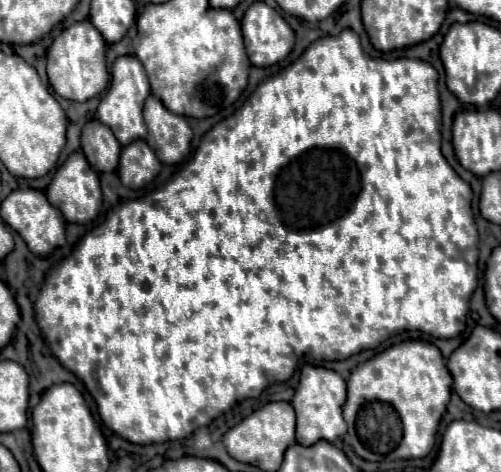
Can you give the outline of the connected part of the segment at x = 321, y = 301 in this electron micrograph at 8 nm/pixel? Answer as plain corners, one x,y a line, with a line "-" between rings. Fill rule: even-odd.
343,29
339,35
327,35
317,39
315,43
309,45
309,49
301,55
299,59
291,63
289,67
282,68
276,74
261,81
257,85
257,89
251,93
249,97
249,105
253,111
253,119
243,119
239,115
239,111
235,113
235,127
229,127
225,123
217,123
215,127
211,127
193,159
161,189
155,189
139,199
131,199
131,201
123,201
117,207
113,207
107,213
105,223
101,223
99,227
91,229
89,233
85,233
79,239
73,253
65,257
57,266
51,269
43,281
43,287
39,291
39,297
35,301
35,321
43,333
45,343
49,345
51,353
59,359
59,363
69,369
71,373
75,373
83,385
87,387
87,391
91,393
91,397
97,403
99,409
99,417
101,421
115,431
119,437
135,443
135,445
151,445
151,443
165,443
171,439
183,439
189,437
197,427
209,425
215,417
219,417
221,413
225,413
227,409
231,409
237,401
247,399
247,397
257,397
267,385
273,383
281,383
287,381
293,375
293,369
297,369
298,362
301,357
317,357
317,359
329,359
329,361
343,361
363,349
371,349
377,347
377,343
385,341
387,337
395,335
397,331
423,331
429,333
433,337
455,337
465,329
465,317
467,317
467,303
471,293
477,287
477,227
475,227
475,219
473,219
473,209
471,209
471,187
451,169
451,165
445,161
445,157
441,155
441,103
439,103
439,91
437,91
437,71
433,65
423,63
419,59
397,58
393,60
384,60
372,58
361,49
359,43
359,35
353,29
-
311,231
315,231
315,239
303,239
303,235
311,235

